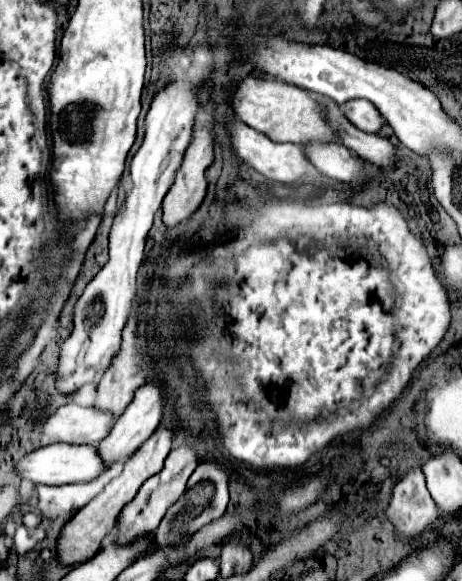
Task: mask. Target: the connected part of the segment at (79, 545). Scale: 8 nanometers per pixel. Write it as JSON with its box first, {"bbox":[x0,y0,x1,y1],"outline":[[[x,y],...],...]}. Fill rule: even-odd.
{"bbox":[57,425,175,565],"outline":[[[159,425],[159,429],[129,457],[125,463],[125,469],[119,477],[109,481],[105,489],[95,495],[83,509],[79,509],[61,529],[57,539],[57,559],[61,565],[79,565],[83,561],[89,561],[101,547],[103,537],[115,527],[119,511],[137,495],[139,487],[155,473],[163,469],[163,461],[171,451],[171,441],[175,437],[175,431],[169,425]]]}

